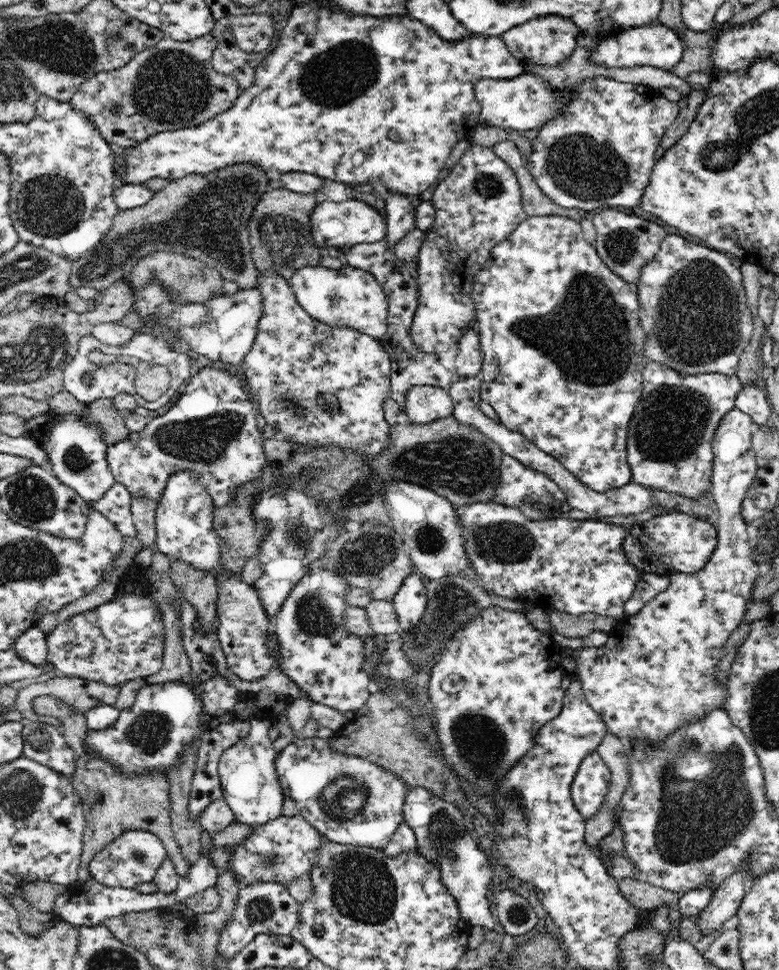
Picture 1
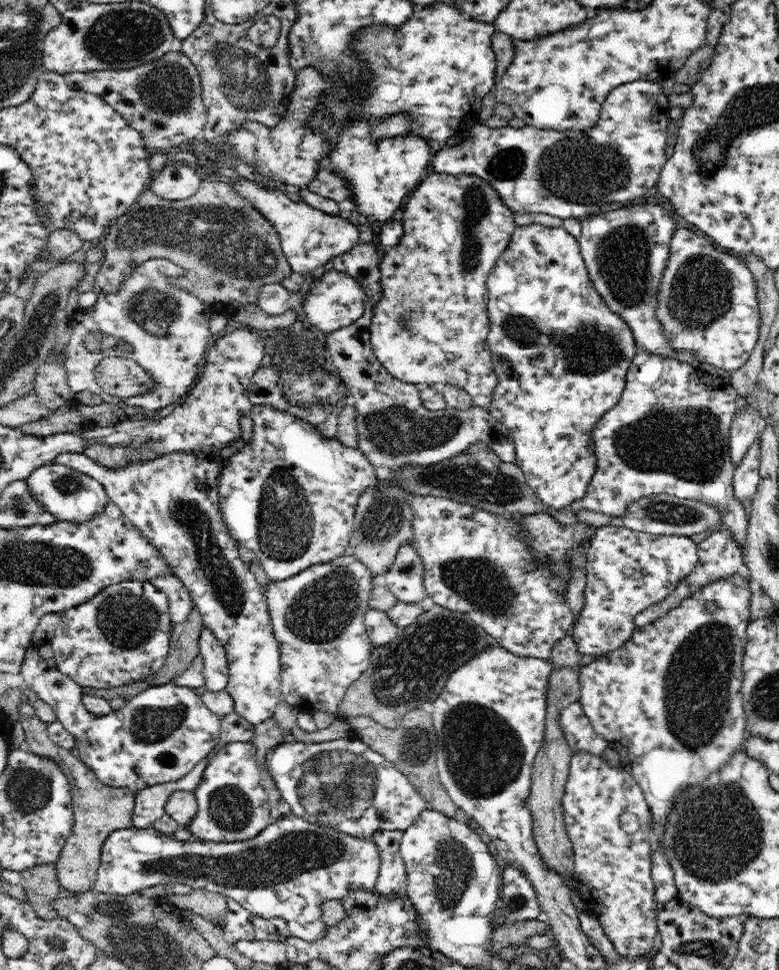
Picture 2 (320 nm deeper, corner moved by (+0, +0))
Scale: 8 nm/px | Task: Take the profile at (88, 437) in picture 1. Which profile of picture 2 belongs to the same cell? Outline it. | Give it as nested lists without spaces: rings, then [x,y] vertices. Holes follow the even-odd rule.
[[[50,462],[38,467],[26,479],[30,495],[42,504],[42,507],[58,521],[84,522],[100,515],[106,509],[110,498],[104,486],[87,473],[80,472],[66,465]]]

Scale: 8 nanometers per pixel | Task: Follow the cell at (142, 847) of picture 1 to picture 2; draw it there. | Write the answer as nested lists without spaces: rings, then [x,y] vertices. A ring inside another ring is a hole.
[[[284,815],[268,824],[258,836],[250,840],[180,841],[148,828],[127,828],[111,832],[101,848],[101,861],[92,890],[99,893],[126,896],[156,884],[186,884],[204,888],[233,898],[242,908],[262,918],[283,918],[291,936],[312,942],[324,932],[322,904],[326,900],[340,900],[349,889],[374,890],[380,868],[380,853],[373,839],[359,839],[330,827],[309,823],[307,820]]]

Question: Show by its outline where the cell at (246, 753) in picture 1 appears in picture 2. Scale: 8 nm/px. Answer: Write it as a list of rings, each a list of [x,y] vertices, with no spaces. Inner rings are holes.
[[[252,741],[229,742],[208,759],[200,784],[198,788],[193,790],[198,810],[186,828],[192,833],[194,841],[250,840],[250,838],[258,836],[270,824],[270,805],[268,805],[268,795],[262,787],[260,766],[256,764],[256,751],[255,744]]]

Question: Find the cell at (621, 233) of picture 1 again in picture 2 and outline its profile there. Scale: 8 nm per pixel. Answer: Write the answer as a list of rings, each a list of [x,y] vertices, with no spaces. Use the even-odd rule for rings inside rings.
[[[657,203],[629,204],[620,210],[591,215],[582,220],[581,225],[581,235],[577,239],[592,285],[600,296],[604,296],[604,300],[608,300],[607,305],[612,312],[620,312],[620,316],[624,316],[624,320],[632,324],[631,331],[636,332],[635,344],[640,344],[642,350],[656,356],[672,358],[698,367],[700,362],[696,359],[696,355],[692,355],[690,351],[674,351],[672,347],[668,347],[664,329],[656,319],[658,292],[660,292],[660,284],[668,262],[670,240],[677,229],[676,221],[670,216],[670,212]]]

